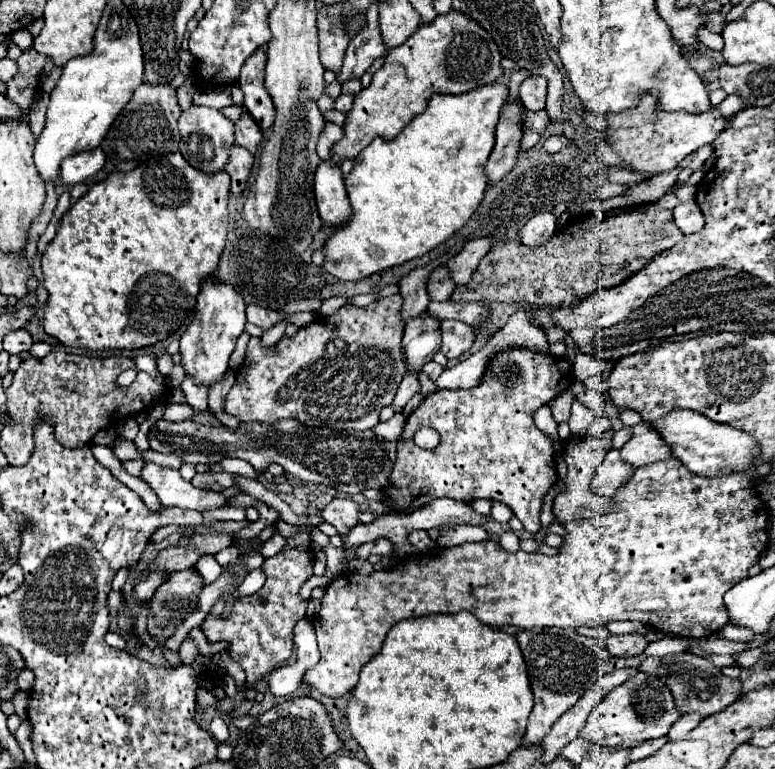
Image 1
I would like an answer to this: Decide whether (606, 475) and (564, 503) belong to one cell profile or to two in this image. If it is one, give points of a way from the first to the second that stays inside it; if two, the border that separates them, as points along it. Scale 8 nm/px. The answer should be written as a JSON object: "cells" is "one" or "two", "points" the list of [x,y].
{"cells":"two","points":[[610,499],[592,493],[589,488],[600,463],[604,461],[611,448]]}

